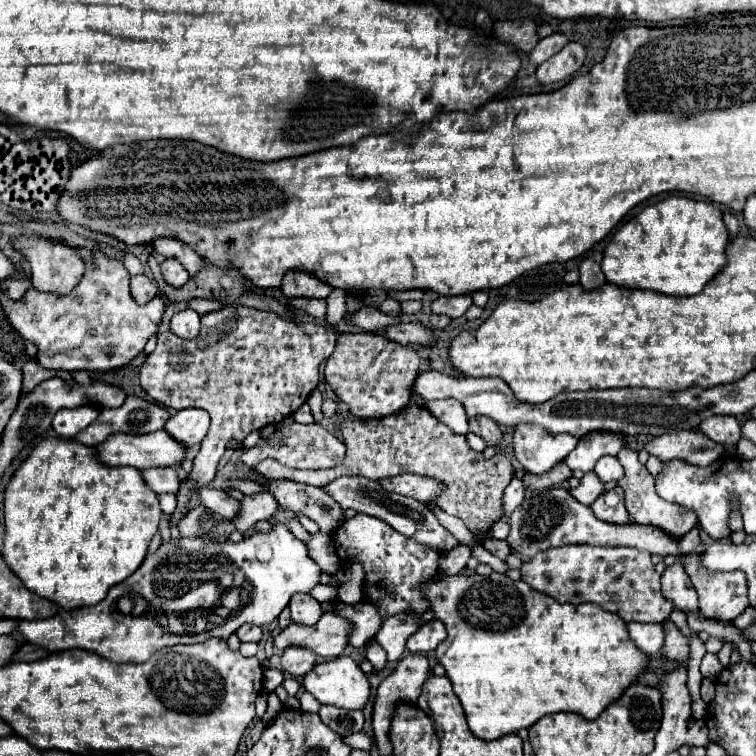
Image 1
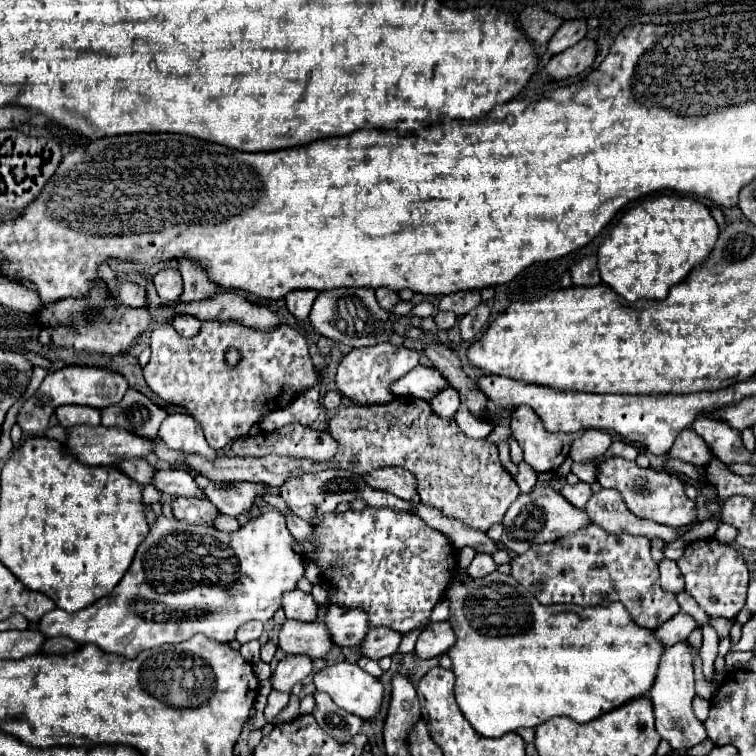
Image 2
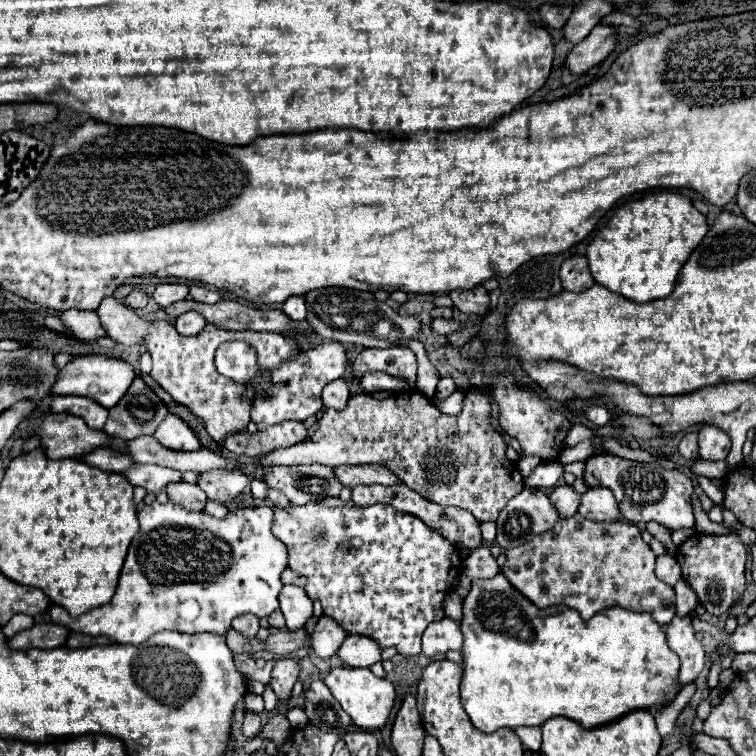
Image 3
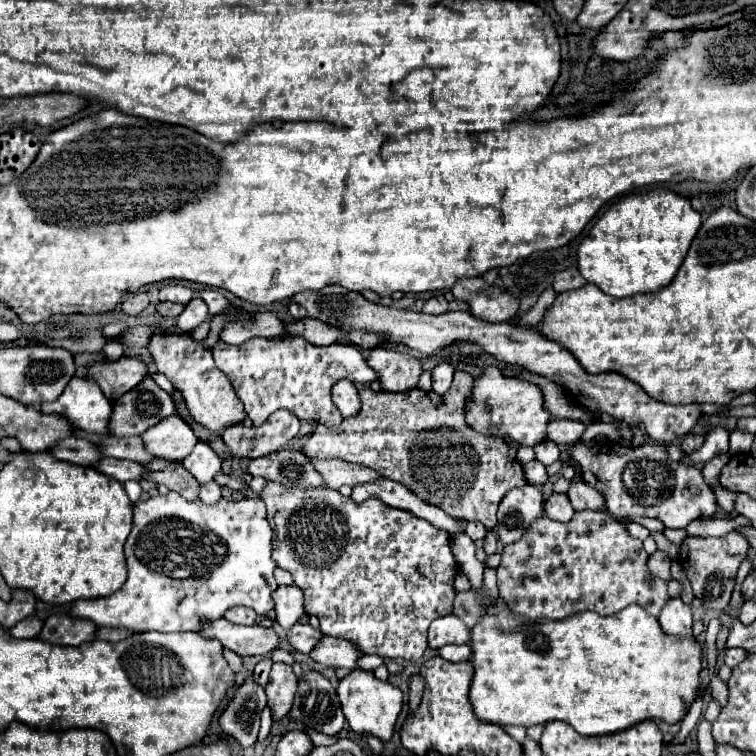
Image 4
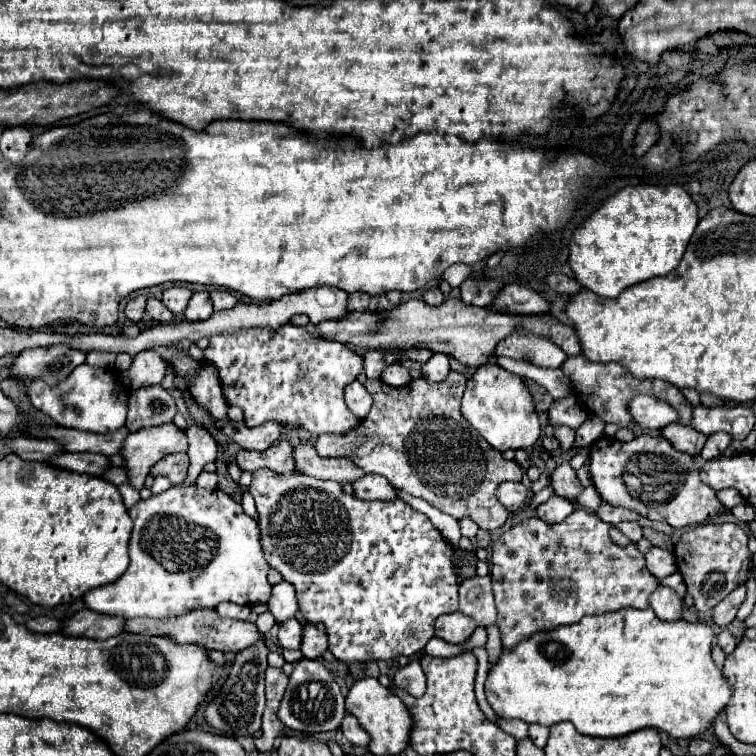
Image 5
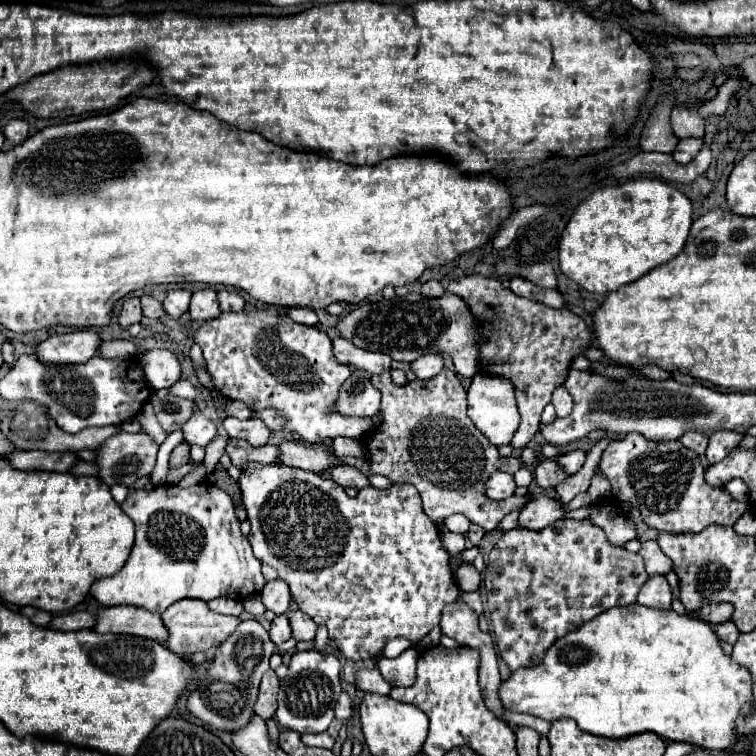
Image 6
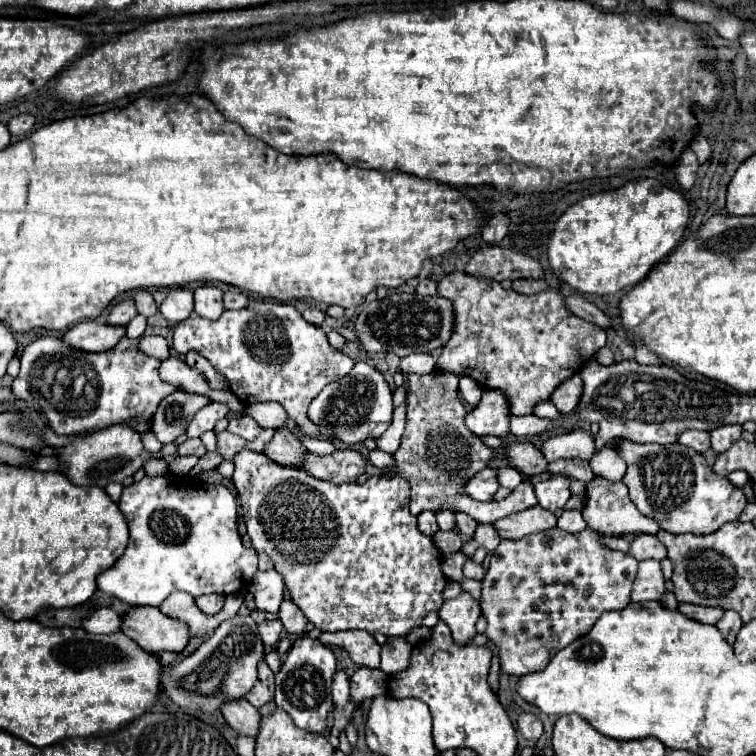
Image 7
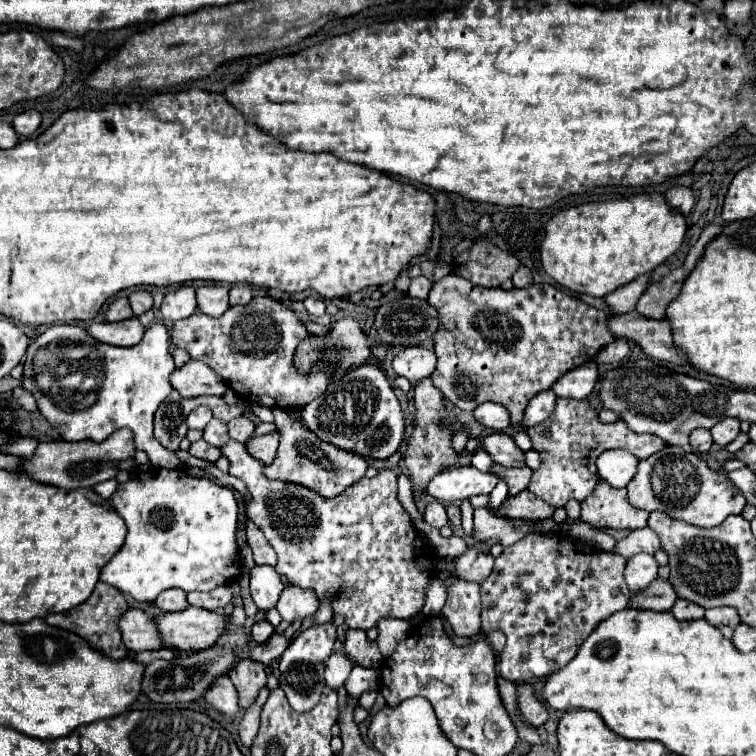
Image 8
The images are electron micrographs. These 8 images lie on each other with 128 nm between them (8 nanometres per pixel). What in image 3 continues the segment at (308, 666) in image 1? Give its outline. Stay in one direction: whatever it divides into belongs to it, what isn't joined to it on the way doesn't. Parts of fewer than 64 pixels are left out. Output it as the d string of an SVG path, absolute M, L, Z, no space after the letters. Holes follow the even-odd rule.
M292 658L276 660L274 670L272 670L272 678L270 678L270 686L276 692L278 700L286 702L290 698L292 686L296 684L298 676L300 676L300 666L296 660L292 660Z

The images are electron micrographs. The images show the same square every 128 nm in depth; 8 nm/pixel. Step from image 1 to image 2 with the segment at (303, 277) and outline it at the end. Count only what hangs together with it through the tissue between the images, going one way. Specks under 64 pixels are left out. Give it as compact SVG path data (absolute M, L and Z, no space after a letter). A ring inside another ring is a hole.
M296 290L296 292L288 292L288 296L286 296L284 300L286 300L288 310L290 310L296 318L304 320L304 318L308 318L316 296L318 296L318 292L312 292L312 290Z

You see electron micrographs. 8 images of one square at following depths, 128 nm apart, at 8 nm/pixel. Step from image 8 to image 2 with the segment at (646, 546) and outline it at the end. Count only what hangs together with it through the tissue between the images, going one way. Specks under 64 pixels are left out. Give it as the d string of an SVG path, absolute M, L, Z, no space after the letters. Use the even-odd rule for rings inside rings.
M672 560L660 562L660 582L664 592L672 592L672 594L684 592L684 576L678 570L678 564Z

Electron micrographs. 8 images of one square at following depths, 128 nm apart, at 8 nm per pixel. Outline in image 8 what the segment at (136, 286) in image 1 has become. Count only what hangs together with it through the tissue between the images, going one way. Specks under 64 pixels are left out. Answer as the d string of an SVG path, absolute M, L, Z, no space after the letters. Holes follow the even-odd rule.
M118 298L116 302L110 304L110 308L108 308L108 312L106 312L106 320L108 320L108 322L120 322L120 320L128 320L128 318L132 318L132 316L134 316L134 312L132 312L132 308L130 308L128 298Z

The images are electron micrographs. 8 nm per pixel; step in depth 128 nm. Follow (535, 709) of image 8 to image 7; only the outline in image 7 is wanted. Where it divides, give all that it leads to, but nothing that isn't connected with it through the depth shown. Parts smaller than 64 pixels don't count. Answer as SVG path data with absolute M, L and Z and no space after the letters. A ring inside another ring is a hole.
M520 714L516 726L520 736L526 740L538 740L542 736L542 722L534 714Z

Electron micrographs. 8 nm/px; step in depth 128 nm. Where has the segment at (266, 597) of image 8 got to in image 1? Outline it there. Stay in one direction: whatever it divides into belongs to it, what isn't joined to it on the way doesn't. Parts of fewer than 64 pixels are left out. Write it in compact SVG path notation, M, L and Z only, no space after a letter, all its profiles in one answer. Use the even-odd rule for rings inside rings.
M310 594L292 596L288 608L290 608L292 620L296 624L316 624L320 620L320 616L322 616L320 602L314 600Z

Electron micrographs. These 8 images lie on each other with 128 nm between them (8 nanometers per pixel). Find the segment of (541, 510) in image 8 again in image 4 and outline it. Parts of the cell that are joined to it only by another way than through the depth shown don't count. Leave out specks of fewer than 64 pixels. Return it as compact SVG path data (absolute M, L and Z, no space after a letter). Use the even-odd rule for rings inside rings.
M456 370L454 382L444 394L444 404L440 408L418 388L396 394L362 388L358 392L362 402L360 412L344 418L336 428L318 424L300 452L306 458L340 458L374 468L380 476L404 484L418 498L442 508L446 514L482 522L492 530L504 494L512 488L522 488L526 480L520 462L508 456L506 440L484 436L466 424L464 412L472 388L474 378L468 372Z

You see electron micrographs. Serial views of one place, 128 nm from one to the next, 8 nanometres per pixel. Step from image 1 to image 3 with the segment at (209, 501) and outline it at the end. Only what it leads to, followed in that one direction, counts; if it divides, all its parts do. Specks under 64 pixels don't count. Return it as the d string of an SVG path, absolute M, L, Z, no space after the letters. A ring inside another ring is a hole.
M136 464L124 476L134 486L142 486L148 492L154 492L154 494L158 494L168 484L172 484L176 480L182 480L180 472L176 472L172 468L164 468L164 466L152 466L152 464Z

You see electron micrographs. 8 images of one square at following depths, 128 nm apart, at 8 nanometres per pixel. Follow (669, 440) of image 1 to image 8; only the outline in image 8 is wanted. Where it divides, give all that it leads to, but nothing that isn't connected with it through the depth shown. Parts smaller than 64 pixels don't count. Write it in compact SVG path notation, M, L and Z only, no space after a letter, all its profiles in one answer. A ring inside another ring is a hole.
M702 428L692 430L692 434L690 434L690 448L692 448L694 452L706 454L706 452L710 450L710 446L712 446L710 430L702 430Z

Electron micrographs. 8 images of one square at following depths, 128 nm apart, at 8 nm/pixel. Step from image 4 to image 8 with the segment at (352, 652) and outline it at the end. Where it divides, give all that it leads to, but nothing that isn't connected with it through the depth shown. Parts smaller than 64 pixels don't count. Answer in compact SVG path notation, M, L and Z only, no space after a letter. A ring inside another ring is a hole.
M288 586L280 594L276 608L278 608L282 620L292 624L294 620L304 620L304 618L312 616L318 610L318 602L316 602L314 592L302 590L296 586Z

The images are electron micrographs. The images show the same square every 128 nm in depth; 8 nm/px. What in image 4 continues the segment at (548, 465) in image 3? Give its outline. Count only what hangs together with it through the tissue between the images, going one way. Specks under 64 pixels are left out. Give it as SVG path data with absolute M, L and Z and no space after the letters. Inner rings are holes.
M536 460L524 464L524 474L526 474L526 482L528 482L528 484L536 484L536 486L546 484L548 478L550 478L546 466L544 466L544 464L538 464Z

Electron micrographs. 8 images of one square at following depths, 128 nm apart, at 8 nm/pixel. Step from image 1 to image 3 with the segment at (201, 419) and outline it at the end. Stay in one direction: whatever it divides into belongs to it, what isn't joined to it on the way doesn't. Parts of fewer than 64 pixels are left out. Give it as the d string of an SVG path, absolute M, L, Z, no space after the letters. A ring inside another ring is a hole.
M174 414L166 416L166 420L158 426L154 438L170 450L198 450L200 448L200 440L190 430L190 426Z

